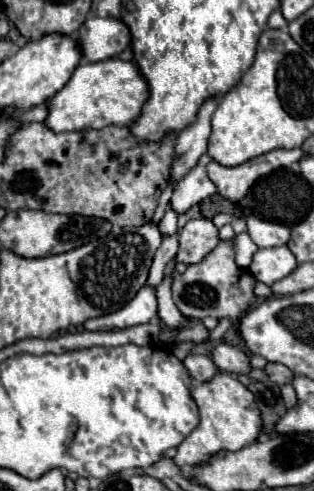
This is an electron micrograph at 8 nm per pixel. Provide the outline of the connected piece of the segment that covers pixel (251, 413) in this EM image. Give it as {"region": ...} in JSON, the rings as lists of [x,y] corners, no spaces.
{"region":[[[220,372],[210,382],[194,386],[192,398],[198,404],[200,424],[176,448],[174,462],[180,468],[198,466],[198,464],[210,460],[210,456],[214,456],[220,450],[238,450],[238,448],[244,448],[246,444],[252,444],[254,440],[258,440],[258,436],[262,432],[262,414],[256,406],[254,394],[240,380],[232,378],[226,372]]]}

